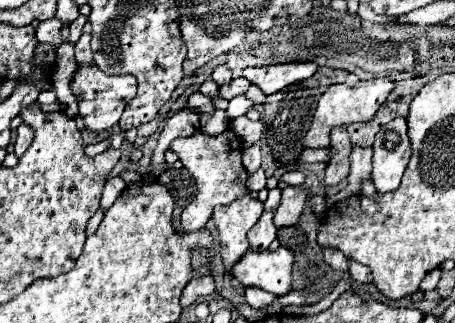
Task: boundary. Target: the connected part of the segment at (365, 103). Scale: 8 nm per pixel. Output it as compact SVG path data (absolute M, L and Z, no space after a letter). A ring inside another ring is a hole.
M372 78L372 80L360 80L356 86L346 84L332 84L328 90L320 96L320 104L316 108L314 120L310 124L310 130L304 136L304 148L326 148L328 146L328 132L334 126L348 126L352 122L368 122L380 108L380 104L388 98L388 92L392 90L392 82L386 78Z

